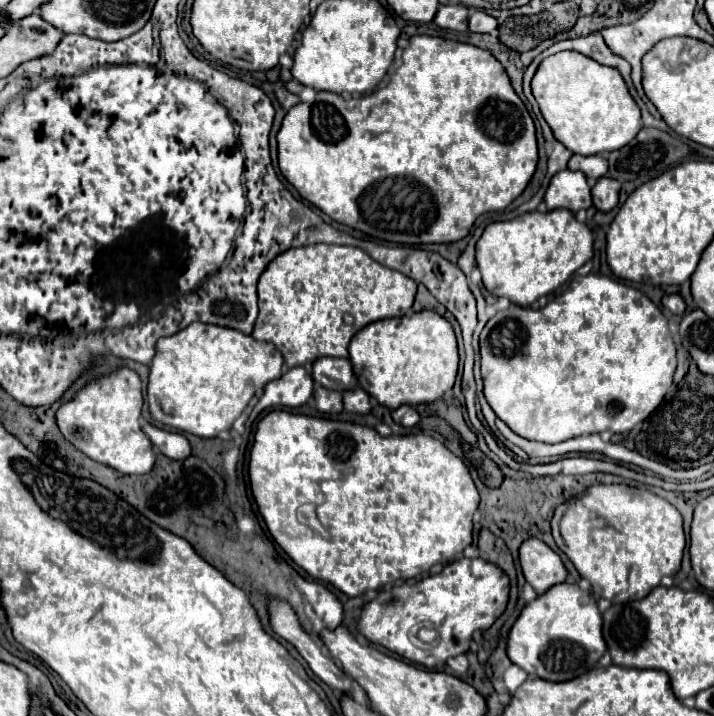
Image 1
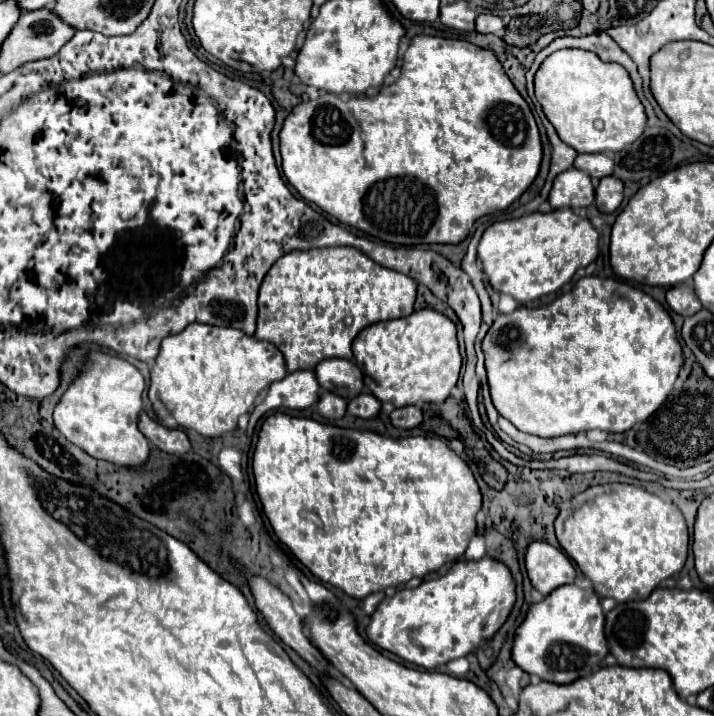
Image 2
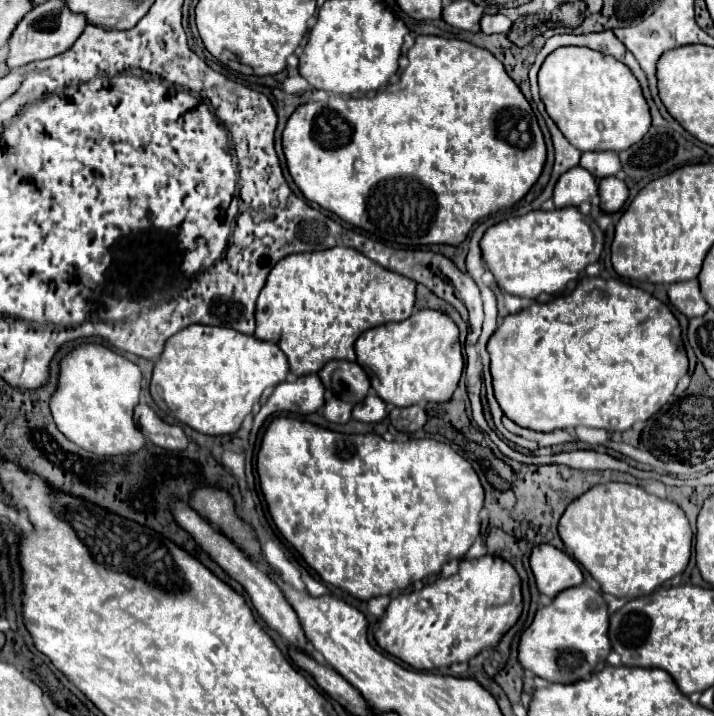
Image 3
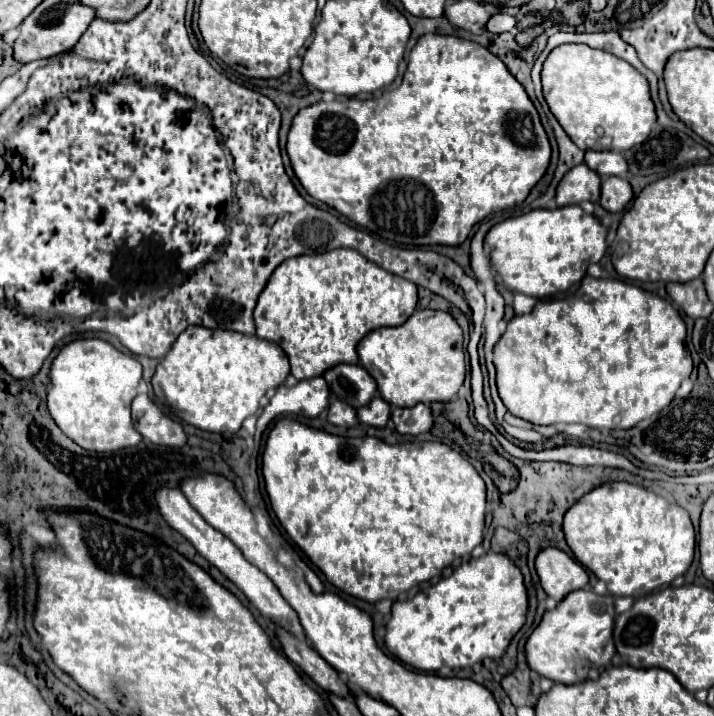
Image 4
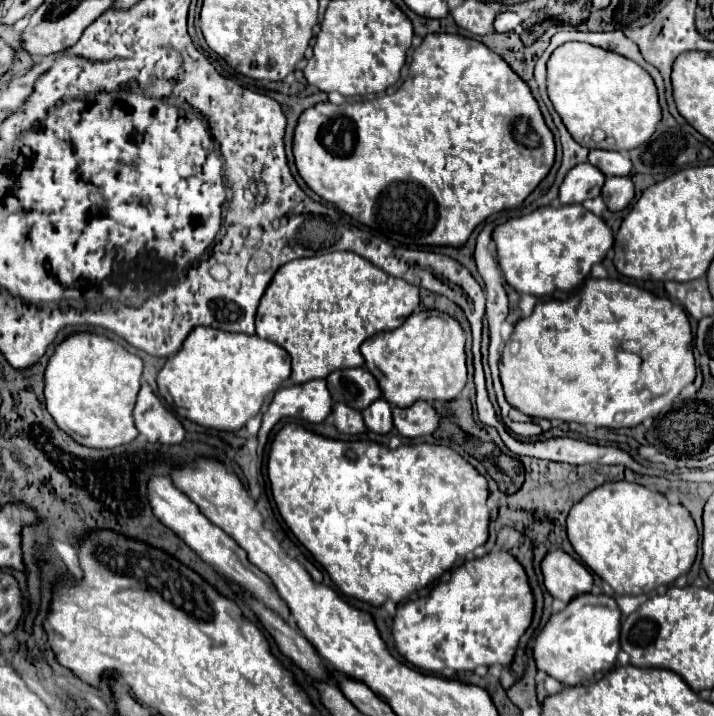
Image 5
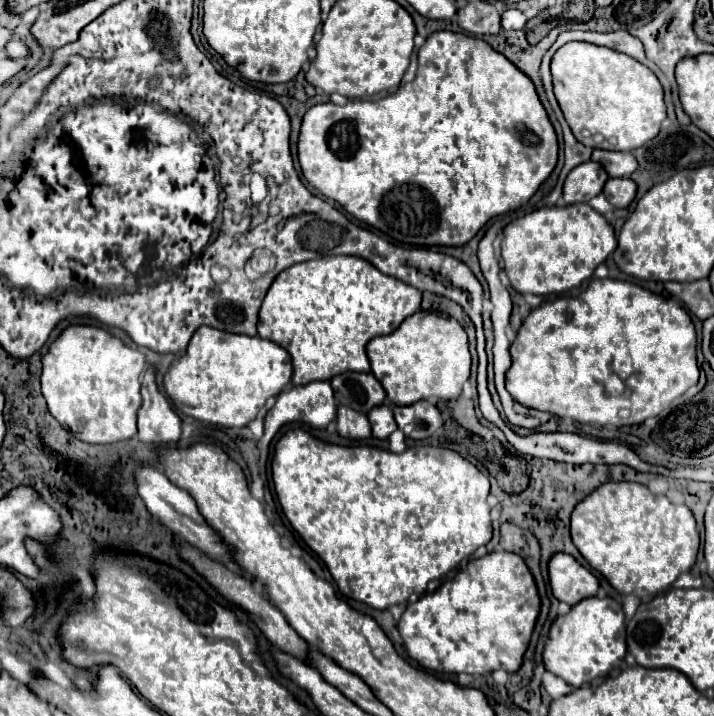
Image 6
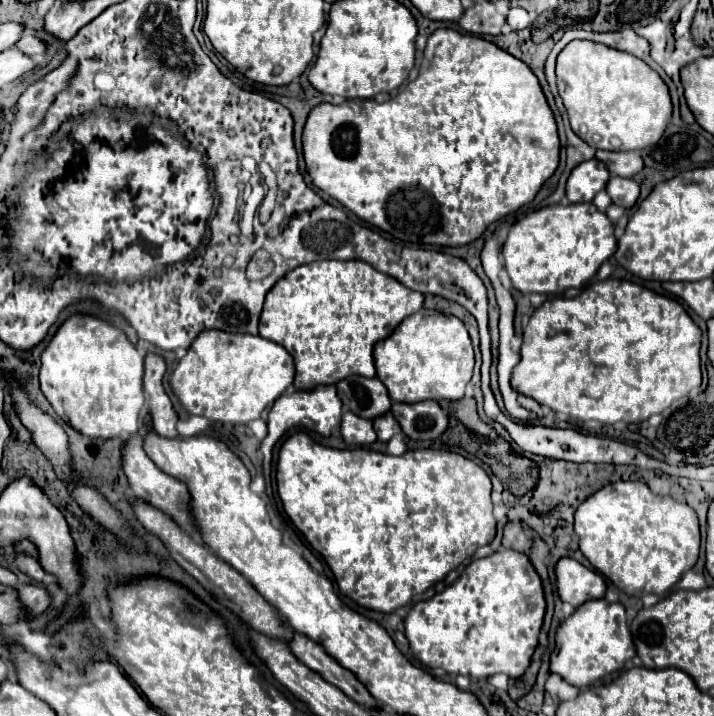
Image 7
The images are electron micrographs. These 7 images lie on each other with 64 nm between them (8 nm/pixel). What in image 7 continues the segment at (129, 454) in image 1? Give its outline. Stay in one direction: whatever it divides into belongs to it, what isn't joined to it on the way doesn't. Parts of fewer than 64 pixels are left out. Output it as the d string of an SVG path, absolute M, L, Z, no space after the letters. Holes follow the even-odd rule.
M72 316L54 334L46 350L42 352L40 388L54 408L54 412L76 432L92 438L128 438L138 432L138 418L144 410L146 398L142 392L144 356L126 340L126 336L112 324L92 316Z

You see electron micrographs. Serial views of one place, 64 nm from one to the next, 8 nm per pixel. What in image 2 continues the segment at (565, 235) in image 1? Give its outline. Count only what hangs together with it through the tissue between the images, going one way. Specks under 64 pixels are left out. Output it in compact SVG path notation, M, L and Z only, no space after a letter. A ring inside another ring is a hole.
M570 208L552 212L532 212L514 220L494 222L482 234L478 260L490 286L508 294L520 304L532 302L544 294L556 292L570 282L578 268L588 266L598 256L598 232L590 220L576 216Z

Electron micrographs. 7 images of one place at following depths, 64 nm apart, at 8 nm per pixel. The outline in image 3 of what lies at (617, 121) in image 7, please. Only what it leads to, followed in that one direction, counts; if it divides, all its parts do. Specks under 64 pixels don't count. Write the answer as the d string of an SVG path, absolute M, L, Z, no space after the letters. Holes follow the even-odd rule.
M566 46L566 48L558 48L552 54L548 54L538 72L538 88L540 88L540 98L546 106L548 116L556 122L564 138L572 146L580 148L582 152L586 150L612 150L612 152L628 150L648 132L650 122L652 122L640 84L632 76L630 68L618 62L616 58L604 56L590 48Z

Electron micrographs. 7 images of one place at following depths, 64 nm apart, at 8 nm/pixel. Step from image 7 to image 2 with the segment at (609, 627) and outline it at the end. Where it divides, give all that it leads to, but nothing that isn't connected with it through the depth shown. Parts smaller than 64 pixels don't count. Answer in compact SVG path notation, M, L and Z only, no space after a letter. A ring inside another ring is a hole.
M566 584L556 588L552 594L548 594L544 600L532 604L528 608L526 618L514 632L514 646L512 646L512 660L528 674L540 676L540 680L556 682L556 684L568 684L580 678L582 674L592 674L604 656L608 654L606 638L604 638L604 612L600 606L598 596L592 590L582 590L576 584Z

